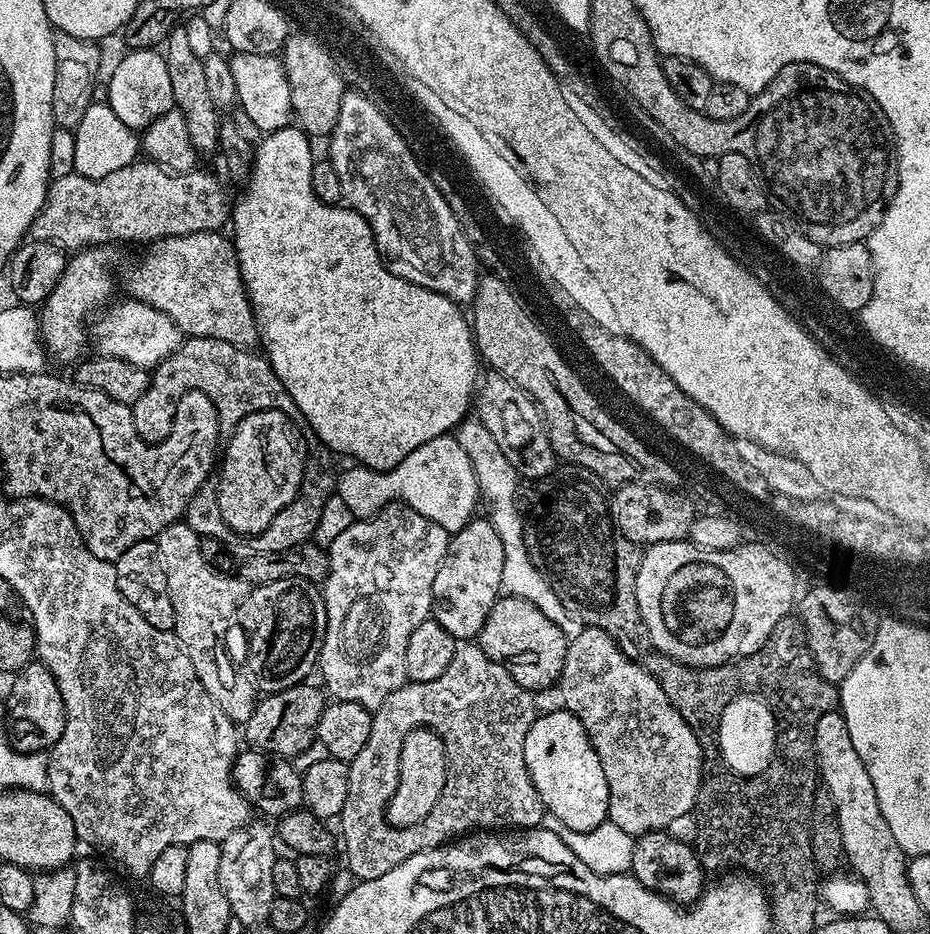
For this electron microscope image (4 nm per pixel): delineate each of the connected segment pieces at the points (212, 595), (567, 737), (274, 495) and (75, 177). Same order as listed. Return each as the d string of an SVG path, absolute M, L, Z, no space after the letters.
M177 522L166 526L155 541L170 590L170 602L174 606L174 635L190 658L190 666L194 666L194 674L198 682L202 682L206 694L218 702L222 714L229 716L233 724L243 725L250 714L254 714L258 689L248 678L240 684L236 668L224 649L224 639L228 636L228 627L237 619L240 603L248 596L250 585L239 575L223 576L215 572L200 553L201 536L190 530L188 524Z
M567 710L548 712L537 715L530 726L530 734L526 734L526 766L538 794L542 798L547 815L558 818L558 822L566 822L570 830L589 832L594 826L608 820L608 787L606 774L602 774L602 762L598 762L598 754L586 734L580 719Z
M267 408L261 412L251 412L249 416L242 418L242 422L231 429L229 436L232 437L229 440L227 437L223 445L222 455L218 460L218 475L214 480L218 510L222 510L222 518L226 526L230 526L230 530L234 530L239 536L257 536L270 526L270 522L274 522L274 518L298 494L304 477L304 432L301 425L295 424L277 408Z
M135 160L98 179L86 178L76 171L53 179L49 183L48 197L44 199L42 210L32 223L31 239L77 252L82 248L119 244L120 241L149 243L168 236L217 231L229 221L232 202L216 177L200 171L170 172L152 161Z

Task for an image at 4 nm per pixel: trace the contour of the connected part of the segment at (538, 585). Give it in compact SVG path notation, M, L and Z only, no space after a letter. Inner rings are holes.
M466 418L452 434L458 444L465 451L466 456L471 460L474 468L477 491L479 495L490 503L488 519L495 530L498 531L498 538L502 541L503 566L501 589L510 596L526 598L538 606L538 610L565 610L561 600L554 594L548 584L548 580L537 570L530 561L529 551L526 550L524 538L524 514L519 510L516 502L516 488L520 483L520 477L514 470L514 466L506 459L506 454L498 447L490 432L486 430L479 420Z

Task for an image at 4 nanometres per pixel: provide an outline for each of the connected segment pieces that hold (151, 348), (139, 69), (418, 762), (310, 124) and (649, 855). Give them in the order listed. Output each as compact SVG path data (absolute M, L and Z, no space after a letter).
M129 299L127 303L121 308L109 307L99 317L101 320L97 322L96 328L94 324L90 336L94 344L96 340L95 351L99 355L122 358L134 366L151 370L167 356L174 354L174 350L180 348L182 343L180 327L166 314L154 310L154 306L146 306L141 300Z
M131 49L126 54L110 76L105 97L114 114L129 129L140 132L148 128L155 118L168 113L172 107L175 107L173 83L170 80L170 74L167 73L163 53L157 49Z
M415 728L406 734L404 741L398 745L400 757L396 760L394 774L398 778L396 792L390 798L386 809L386 819L393 828L409 828L426 818L438 802L446 786L448 759L442 738L431 728Z
M311 34L289 35L282 49L286 78L290 82L290 100L295 123L309 137L331 137L338 122L338 110L342 110L342 98L346 91L343 77L327 49Z
M667 830L647 832L635 837L635 842L634 862L630 872L638 883L680 906L691 906L700 899L706 888L706 873L693 845L678 842L678 838L674 838Z

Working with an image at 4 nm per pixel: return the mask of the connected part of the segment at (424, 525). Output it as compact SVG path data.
M399 502L386 504L383 508L377 510L373 516L356 518L351 522L353 524L349 528L342 529L333 538L332 545L327 545L326 548L328 554L328 577L325 578L322 585L322 595L326 606L326 634L320 651L318 672L324 675L323 687L333 701L345 700L346 702L354 702L363 708L375 710L378 706L382 706L382 702L386 702L386 698L390 698L390 694L394 694L394 690L401 688L408 680L406 674L406 645L410 642L410 634L414 634L414 630L418 630L418 626L422 621L429 619L432 611L434 577L437 576L438 566L442 566L444 556L448 552L450 534L446 530L442 530L442 526L438 526L438 522L430 522L430 518L418 514L418 510Z

